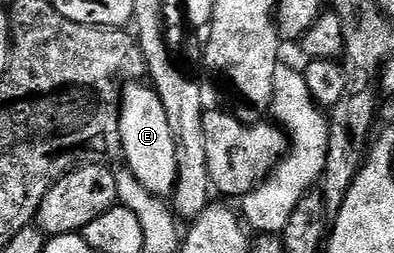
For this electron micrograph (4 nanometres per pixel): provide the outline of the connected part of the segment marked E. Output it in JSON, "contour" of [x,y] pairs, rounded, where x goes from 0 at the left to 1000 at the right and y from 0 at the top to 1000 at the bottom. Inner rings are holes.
{"contour":[[[325,320],[312,332],[310,372],[305,379],[305,593],[310,601],[310,628],[322,672],[340,684],[340,700],[350,700],[350,715],[360,715],[360,731],[371,731],[371,747],[381,747],[391,767],[409,779],[426,779],[439,767],[447,731],[447,688],[452,684],[449,640],[444,636],[444,589],[439,534],[431,530],[429,482],[421,470],[421,431],[414,427],[411,399],[404,391],[404,372],[393,348],[365,320]]]}

